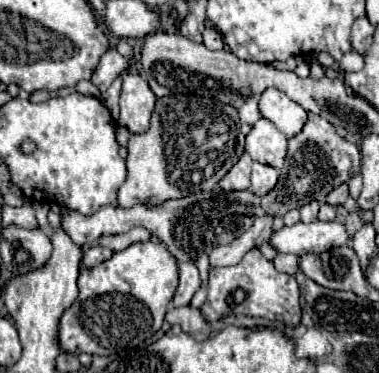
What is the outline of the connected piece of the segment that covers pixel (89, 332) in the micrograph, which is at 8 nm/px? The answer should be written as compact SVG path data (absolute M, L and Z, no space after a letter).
M157 240L131 244L95 268L81 268L79 298L61 316L59 344L75 356L81 352L109 356L119 348L137 346L161 328L175 290L177 260L169 250Z

